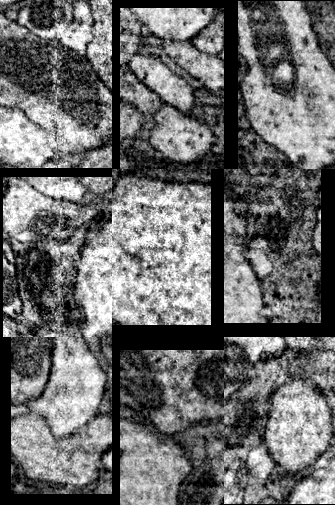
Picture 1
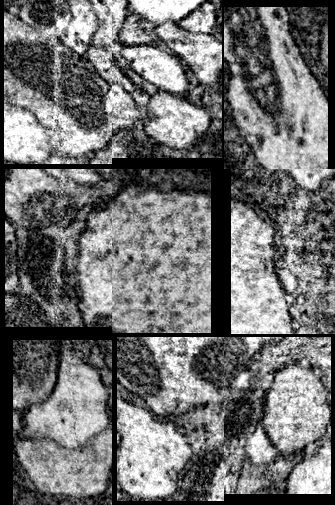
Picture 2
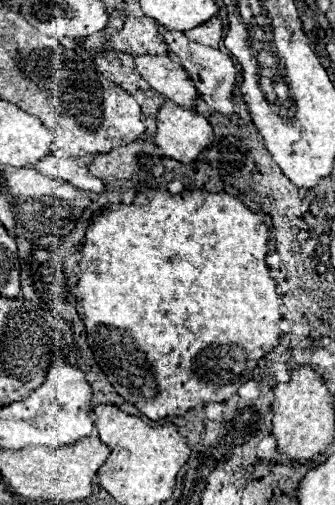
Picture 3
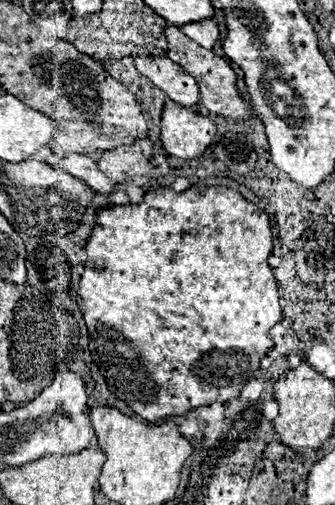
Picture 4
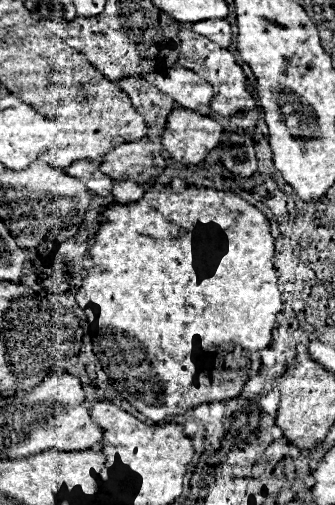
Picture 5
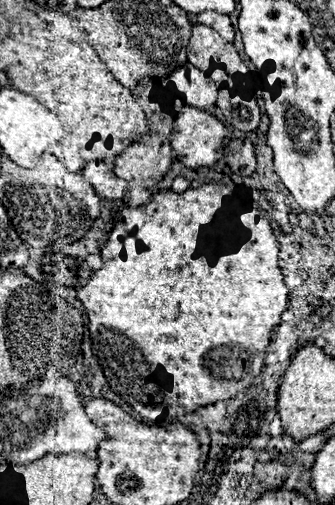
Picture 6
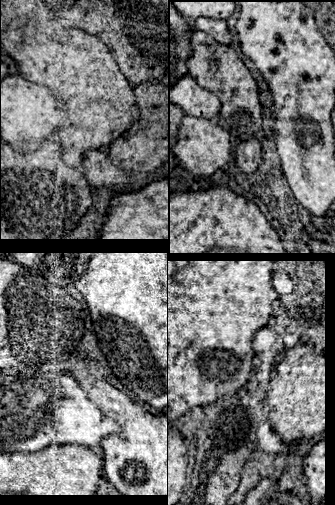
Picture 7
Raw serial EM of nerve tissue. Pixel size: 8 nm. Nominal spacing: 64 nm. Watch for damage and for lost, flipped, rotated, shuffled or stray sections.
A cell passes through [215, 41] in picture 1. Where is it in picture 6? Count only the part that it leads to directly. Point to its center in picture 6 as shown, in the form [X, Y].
[222, 23]

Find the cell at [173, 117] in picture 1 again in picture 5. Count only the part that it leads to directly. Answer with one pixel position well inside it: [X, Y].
[189, 138]

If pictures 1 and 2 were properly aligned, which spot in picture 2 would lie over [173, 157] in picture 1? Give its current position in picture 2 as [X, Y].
[164, 140]

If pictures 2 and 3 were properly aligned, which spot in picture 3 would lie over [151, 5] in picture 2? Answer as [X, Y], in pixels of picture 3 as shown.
[157, 12]

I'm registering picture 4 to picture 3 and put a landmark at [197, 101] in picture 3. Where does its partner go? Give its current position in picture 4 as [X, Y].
[192, 99]

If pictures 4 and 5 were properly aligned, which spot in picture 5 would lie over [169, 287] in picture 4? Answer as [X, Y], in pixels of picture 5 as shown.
[172, 284]

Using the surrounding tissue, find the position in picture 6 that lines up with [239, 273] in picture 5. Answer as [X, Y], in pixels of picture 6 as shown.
[238, 274]

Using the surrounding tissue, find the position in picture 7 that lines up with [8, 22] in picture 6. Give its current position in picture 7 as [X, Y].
[17, 13]

